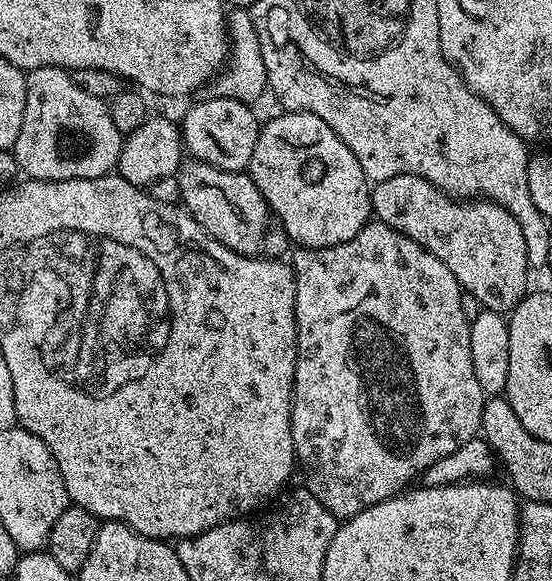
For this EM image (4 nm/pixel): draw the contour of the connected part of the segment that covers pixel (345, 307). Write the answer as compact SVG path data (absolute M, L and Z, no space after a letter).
M370 219L361 228L359 235L355 235L355 239L347 239L347 243L339 243L335 247L327 247L326 249L306 249L301 247L296 252L292 254L292 257L294 257L291 257L293 278L297 284L295 287L297 366L295 367L295 375L293 376L293 452L296 460L299 462L300 472L301 469L305 472L305 481L303 481L304 488L309 489L311 495L315 495L315 499L319 499L319 503L323 503L323 507L327 507L327 511L331 511L333 517L348 519L359 515L359 511L363 511L375 503L383 503L387 499L397 496L398 493L408 490L420 478L421 472L427 467L431 467L431 463L443 459L443 455L451 455L451 451L459 451L459 447L463 447L463 443L467 443L472 437L478 436L481 432L481 416L483 415L483 407L485 406L487 396L480 389L479 382L475 379L475 374L472 370L471 335L469 334L470 318L468 316L465 317L465 305L461 302L463 290L460 283L455 279L455 275L451 275L451 271L447 271L444 263L439 263L439 259L435 259L435 255L431 255L431 251L419 247L419 243L407 239L407 235L403 235L399 231L387 227L381 221Z

